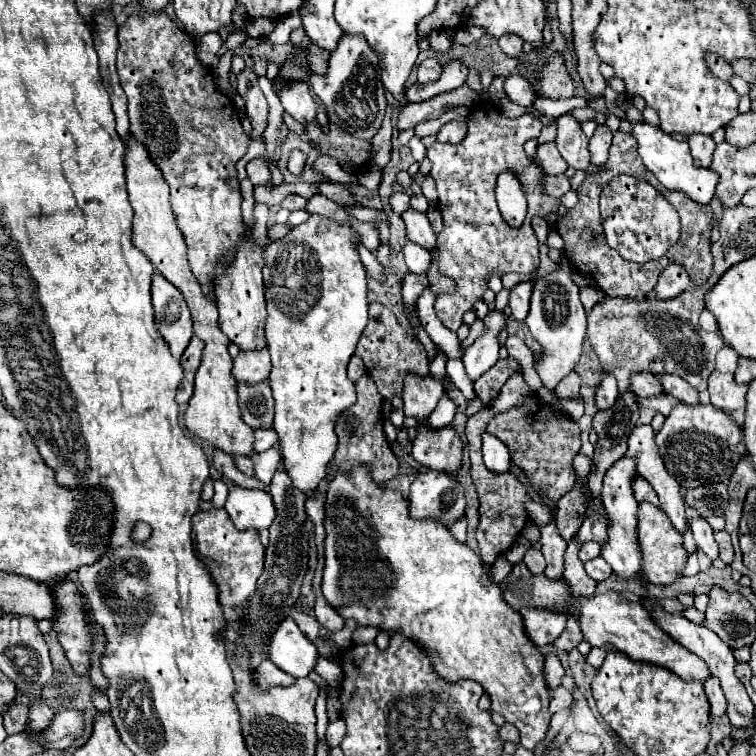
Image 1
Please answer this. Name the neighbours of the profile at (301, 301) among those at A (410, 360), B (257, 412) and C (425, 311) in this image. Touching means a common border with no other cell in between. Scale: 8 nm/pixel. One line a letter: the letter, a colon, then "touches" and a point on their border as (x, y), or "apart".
A: touches (364, 327)
B: touches (273, 402)
C: apart

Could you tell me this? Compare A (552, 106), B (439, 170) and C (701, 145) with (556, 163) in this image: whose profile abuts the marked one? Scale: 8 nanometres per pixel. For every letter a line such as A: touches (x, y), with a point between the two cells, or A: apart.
A: apart
B: touches (540, 166)
C: apart

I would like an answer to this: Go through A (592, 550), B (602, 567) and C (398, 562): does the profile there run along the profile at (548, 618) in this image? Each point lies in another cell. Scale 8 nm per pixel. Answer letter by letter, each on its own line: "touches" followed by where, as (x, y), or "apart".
A: apart
B: apart
C: touches (525, 631)

